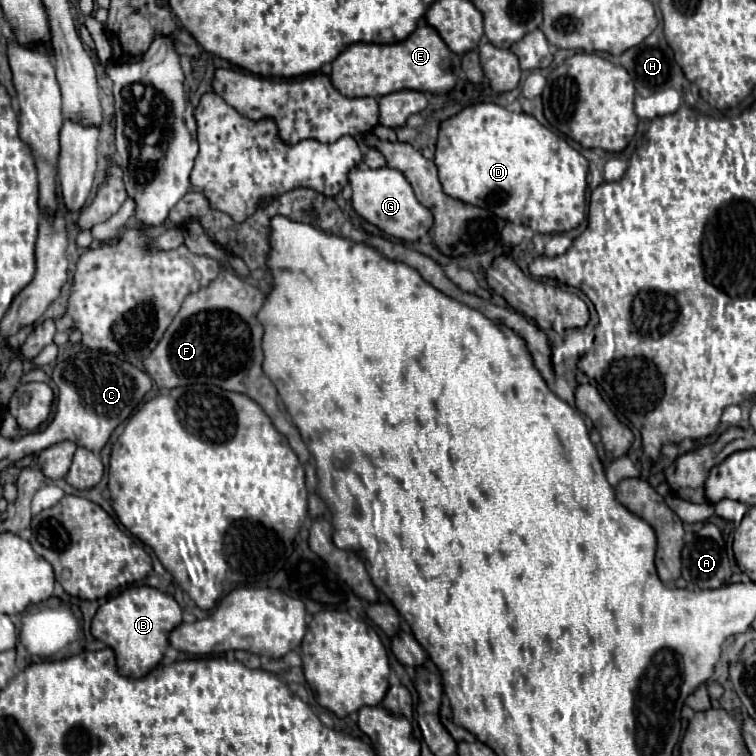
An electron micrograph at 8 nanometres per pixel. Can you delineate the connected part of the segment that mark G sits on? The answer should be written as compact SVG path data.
M367 166L355 168L349 174L349 182L353 188L353 208L355 212L365 218L369 224L377 226L379 230L383 230L389 236L401 238L405 242L415 242L421 236L425 236L429 232L429 228L433 226L433 214L429 208L425 208L413 194L411 184L407 182L405 174L393 168L377 168L371 170Z

